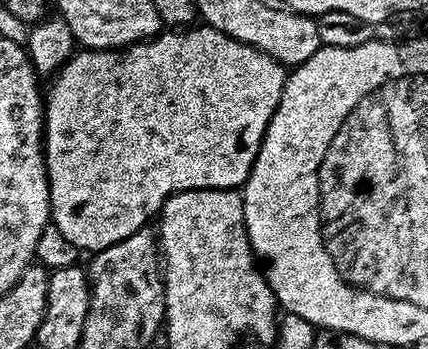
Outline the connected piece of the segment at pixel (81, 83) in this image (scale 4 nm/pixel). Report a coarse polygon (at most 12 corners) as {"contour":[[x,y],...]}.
{"contour":[[206,24],[80,49],[45,94],[80,252],[242,187],[288,67]]}

